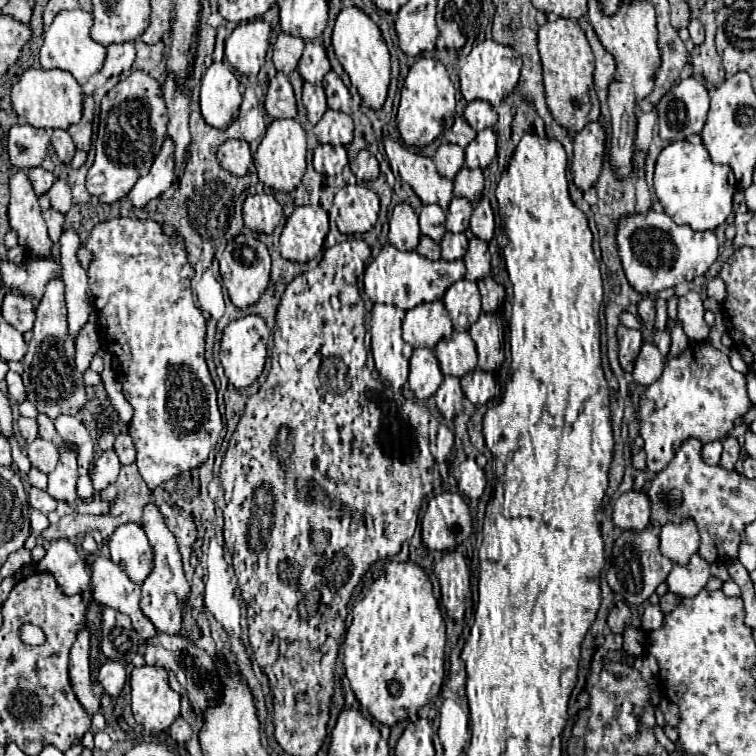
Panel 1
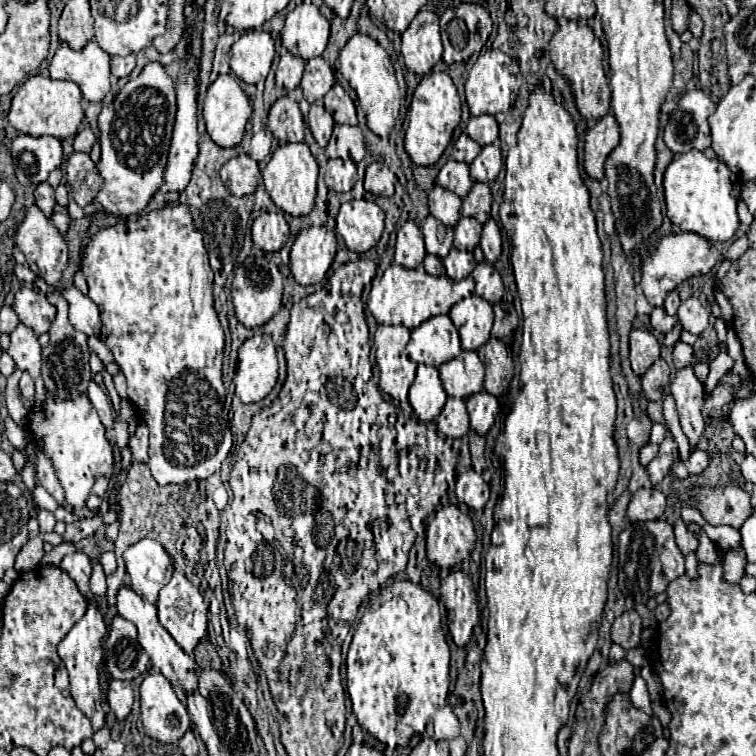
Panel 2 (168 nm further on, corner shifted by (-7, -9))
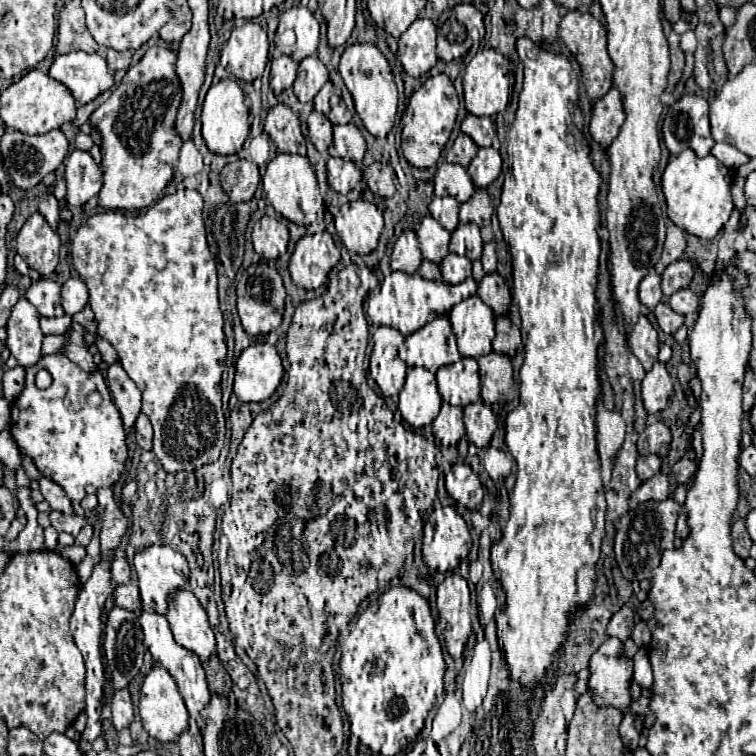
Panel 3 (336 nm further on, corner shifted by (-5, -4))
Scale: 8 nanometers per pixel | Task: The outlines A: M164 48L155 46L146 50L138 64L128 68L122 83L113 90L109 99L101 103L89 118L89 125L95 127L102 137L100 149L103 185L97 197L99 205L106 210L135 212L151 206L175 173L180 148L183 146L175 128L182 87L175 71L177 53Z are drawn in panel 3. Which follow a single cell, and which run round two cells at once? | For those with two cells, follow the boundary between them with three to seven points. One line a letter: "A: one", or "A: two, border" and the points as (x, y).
A: one

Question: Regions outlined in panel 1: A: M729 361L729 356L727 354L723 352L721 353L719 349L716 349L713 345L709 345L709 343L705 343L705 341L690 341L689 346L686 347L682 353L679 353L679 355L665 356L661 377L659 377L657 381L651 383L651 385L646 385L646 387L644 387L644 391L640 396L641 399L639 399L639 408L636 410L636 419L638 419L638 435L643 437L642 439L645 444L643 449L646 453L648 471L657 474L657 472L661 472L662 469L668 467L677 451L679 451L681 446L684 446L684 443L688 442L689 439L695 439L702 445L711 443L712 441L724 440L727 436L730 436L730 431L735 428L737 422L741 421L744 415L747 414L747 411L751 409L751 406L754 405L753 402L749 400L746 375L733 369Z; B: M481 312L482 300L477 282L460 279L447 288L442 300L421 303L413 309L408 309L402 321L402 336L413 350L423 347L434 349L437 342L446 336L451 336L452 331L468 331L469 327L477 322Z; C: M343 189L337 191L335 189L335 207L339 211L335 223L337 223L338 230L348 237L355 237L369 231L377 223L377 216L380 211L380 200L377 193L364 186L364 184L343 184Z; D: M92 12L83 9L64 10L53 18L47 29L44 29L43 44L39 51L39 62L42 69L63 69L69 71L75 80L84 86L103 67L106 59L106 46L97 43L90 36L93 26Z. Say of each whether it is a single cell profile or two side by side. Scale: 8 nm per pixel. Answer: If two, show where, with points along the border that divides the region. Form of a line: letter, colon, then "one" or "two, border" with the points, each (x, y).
A: one
B: two, border (442, 300), (448, 315), (454, 330)
C: one
D: one

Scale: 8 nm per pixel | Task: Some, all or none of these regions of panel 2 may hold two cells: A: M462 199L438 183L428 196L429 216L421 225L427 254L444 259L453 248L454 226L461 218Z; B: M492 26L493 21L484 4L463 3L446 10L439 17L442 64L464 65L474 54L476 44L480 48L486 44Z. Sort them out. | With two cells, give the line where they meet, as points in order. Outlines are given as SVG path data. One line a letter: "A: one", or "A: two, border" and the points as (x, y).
A: two, border (429, 215), (433, 215), (452, 229)
B: one

